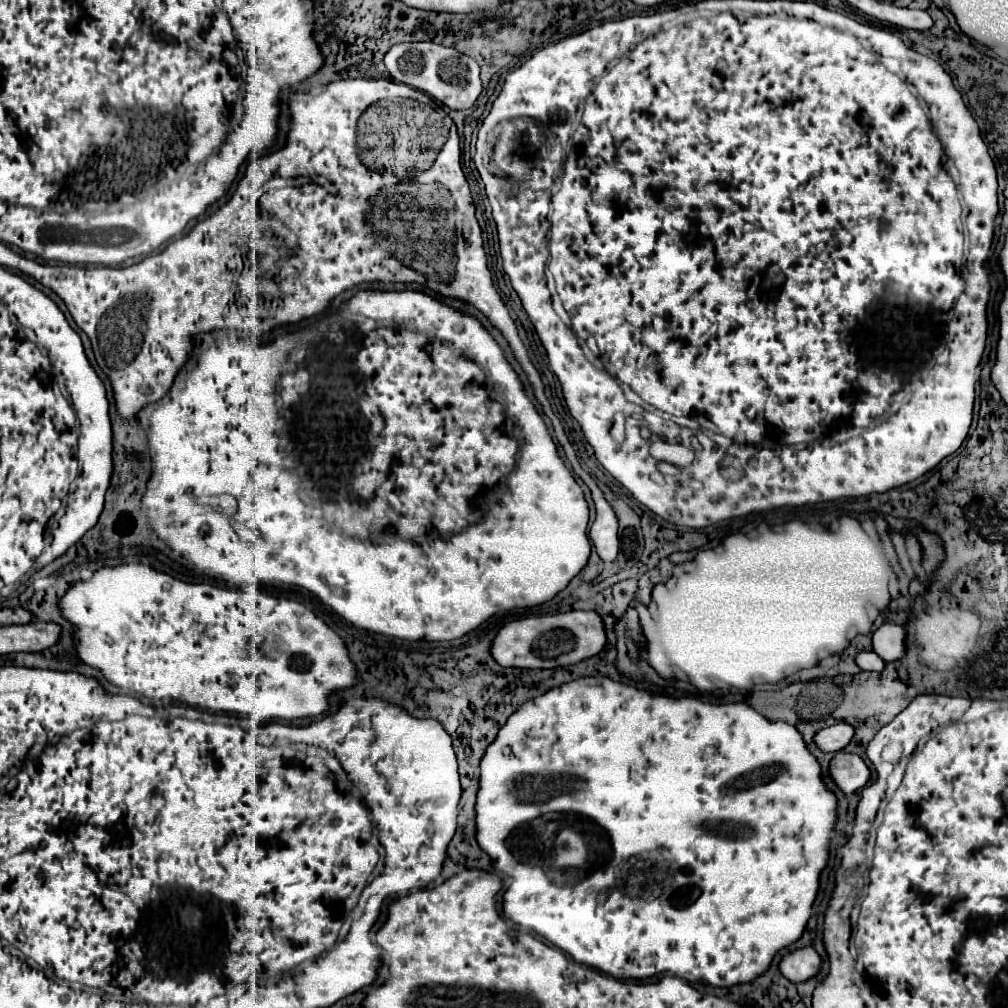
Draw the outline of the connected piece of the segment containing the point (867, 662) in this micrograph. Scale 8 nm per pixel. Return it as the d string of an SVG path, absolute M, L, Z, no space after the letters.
M859 652L855 656L855 662L861 670L875 670L881 672L885 668L885 662L875 654L875 652Z

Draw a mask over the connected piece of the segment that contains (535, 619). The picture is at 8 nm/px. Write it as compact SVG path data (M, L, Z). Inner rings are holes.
M573 610L553 616L527 616L503 624L491 642L491 656L501 666L511 668L559 668L577 664L601 652L605 630L597 612Z

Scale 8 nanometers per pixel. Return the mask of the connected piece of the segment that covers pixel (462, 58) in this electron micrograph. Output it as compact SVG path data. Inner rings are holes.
M433 42L397 44L395 48L391 48L391 52L387 52L385 66L387 66L387 72L397 82L423 90L425 94L441 100L453 110L471 108L483 90L481 76L479 76L481 68L473 58L457 52L455 48L447 48L441 44L433 44Z

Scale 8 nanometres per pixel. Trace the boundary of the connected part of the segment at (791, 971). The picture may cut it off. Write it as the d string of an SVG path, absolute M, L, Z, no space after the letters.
M811 946L787 952L779 962L781 974L791 982L803 982L811 978L819 972L819 968L821 968L821 958Z

